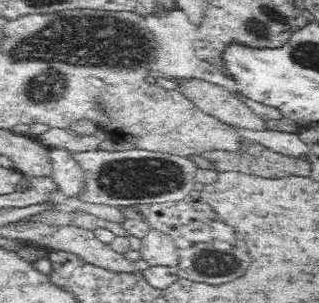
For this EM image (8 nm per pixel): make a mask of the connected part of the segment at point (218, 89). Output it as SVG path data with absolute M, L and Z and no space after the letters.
M172 77L163 83L214 118L252 130L266 128L266 120L264 122L241 98L231 95L226 88L218 84L192 77Z

